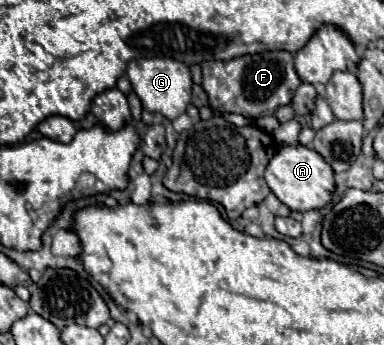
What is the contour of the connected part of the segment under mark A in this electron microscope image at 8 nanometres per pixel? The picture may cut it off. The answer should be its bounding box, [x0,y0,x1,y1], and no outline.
[264,144,334,212]

